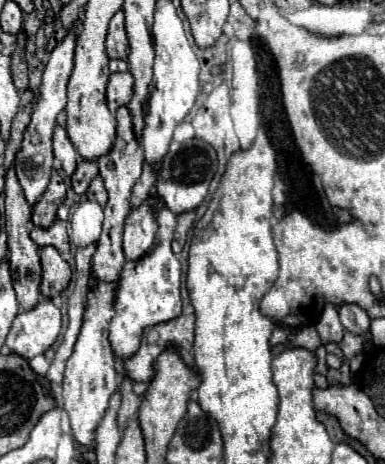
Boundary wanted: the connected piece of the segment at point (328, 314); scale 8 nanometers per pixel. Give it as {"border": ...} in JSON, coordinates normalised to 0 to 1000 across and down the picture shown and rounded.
{"border":[[[847,657],[847,666],[836,670],[826,696],[821,696],[821,713],[836,731],[836,744],[847,739],[883,739],[894,726],[894,705],[883,696],[878,670],[868,657]]]}

